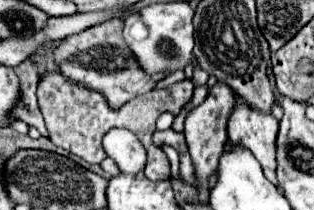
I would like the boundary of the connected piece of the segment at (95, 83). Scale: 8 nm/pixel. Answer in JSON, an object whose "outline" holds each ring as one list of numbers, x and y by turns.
{"outline":[[110,20,106,24,88,28,86,32,68,36,54,50,54,60,56,60,58,70,74,82,80,82,88,88,104,92,104,96,108,98,112,108,120,108,128,100,154,90,156,84,168,76,164,72,146,74,142,70,142,66,138,64,138,60,134,58,134,54,130,52,130,48,126,46,126,42,122,38,122,28,124,28,122,20]]}

